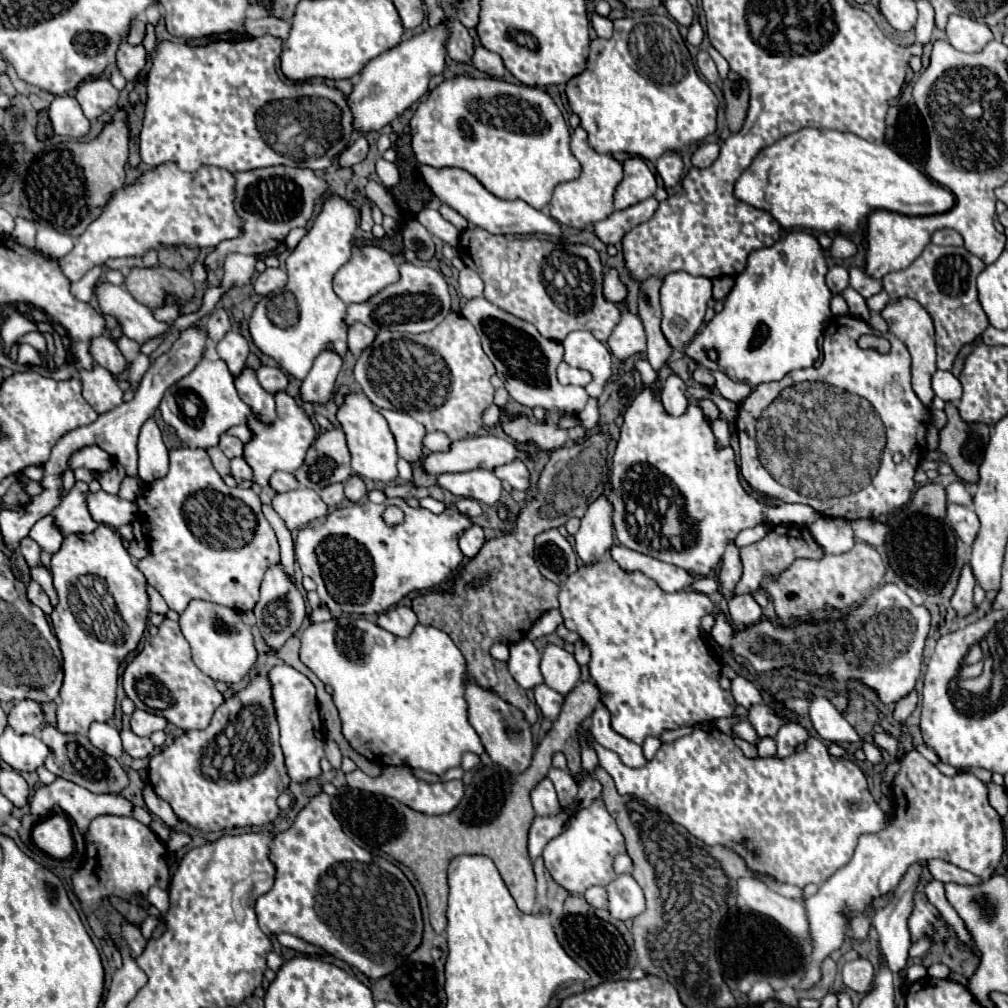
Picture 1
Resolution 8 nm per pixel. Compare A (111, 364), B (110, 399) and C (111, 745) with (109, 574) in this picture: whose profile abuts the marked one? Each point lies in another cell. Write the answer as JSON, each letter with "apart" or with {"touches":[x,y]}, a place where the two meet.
{"A":"apart","B":"apart","C":{"touches":[97,721]}}

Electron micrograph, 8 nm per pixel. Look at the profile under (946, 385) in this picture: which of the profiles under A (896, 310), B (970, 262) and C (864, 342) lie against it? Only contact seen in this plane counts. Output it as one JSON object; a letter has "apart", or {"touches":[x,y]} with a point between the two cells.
{"A":{"touches":[930,382]},"B":{"touches":[944,369]},"C":"apart"}

